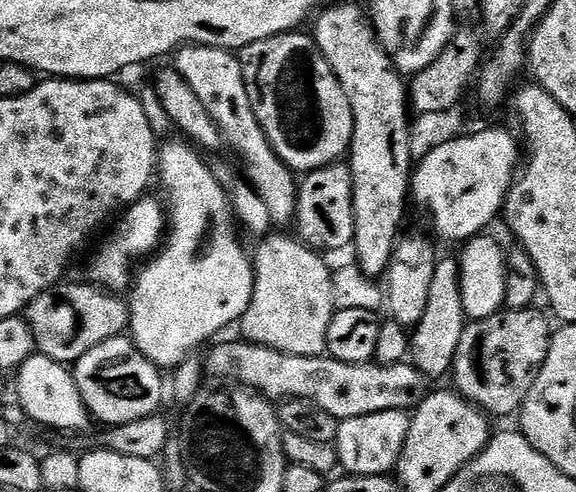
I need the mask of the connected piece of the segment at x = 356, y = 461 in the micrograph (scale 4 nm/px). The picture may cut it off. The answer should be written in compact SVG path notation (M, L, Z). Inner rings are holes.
M398 409L340 421L334 445L339 467L349 476L388 476L395 469L402 446L406 446L409 430L409 413Z

